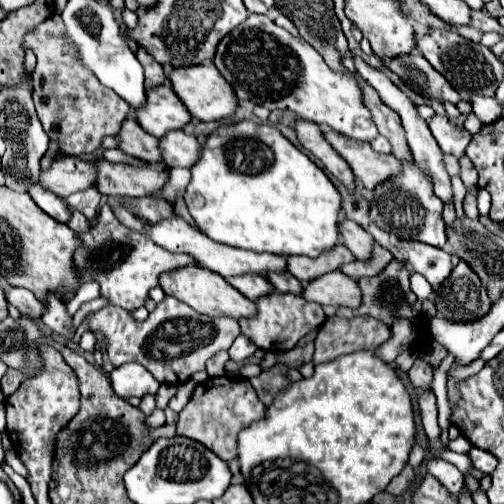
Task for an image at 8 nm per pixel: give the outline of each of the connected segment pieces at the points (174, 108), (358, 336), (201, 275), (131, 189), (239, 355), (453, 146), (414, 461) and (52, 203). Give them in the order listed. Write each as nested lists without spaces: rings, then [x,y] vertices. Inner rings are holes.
[[[168,83],[146,89],[146,103],[136,109],[136,121],[154,137],[162,137],[172,129],[182,129],[190,121],[190,113],[180,105]]]
[[[328,317],[318,331],[314,361],[324,363],[340,355],[374,349],[390,337],[390,329],[372,317]]]
[[[188,265],[188,267],[180,267],[174,271],[162,273],[160,275],[160,287],[164,289],[166,295],[180,299],[182,303],[190,305],[192,309],[196,309],[204,315],[212,315],[212,317],[228,315],[234,319],[256,315],[256,303],[254,301],[246,299],[240,291],[236,291],[230,283],[226,283],[226,279],[220,277],[218,273],[212,273],[200,265]]]
[[[94,159],[96,163],[96,187],[102,195],[128,195],[144,197],[152,189],[164,187],[168,181],[168,169],[162,163],[150,167],[132,167],[124,163],[108,163],[104,159]]]
[[[238,335],[236,341],[232,343],[232,347],[228,349],[228,353],[230,353],[230,359],[232,359],[232,361],[246,361],[256,349],[258,349],[258,347],[256,347],[248,337]]]
[[[440,115],[432,117],[432,121],[430,121],[430,131],[432,131],[434,139],[438,141],[438,145],[440,145],[440,149],[442,149],[444,153],[454,155],[454,157],[458,157],[458,159],[460,159],[462,155],[466,155],[464,151],[466,151],[468,141],[472,139],[472,135],[466,133],[464,129],[454,127],[454,125],[448,121],[448,117],[440,117]]]
[[[414,441],[414,445],[412,445],[412,451],[410,451],[410,459],[408,459],[408,463],[414,467],[414,471],[418,473],[418,467],[420,467],[420,463],[424,461],[424,457],[426,457],[426,449],[418,443],[418,441]]]
[[[32,185],[28,187],[30,197],[34,199],[34,203],[46,211],[50,217],[54,217],[60,223],[68,223],[68,205],[64,199],[56,197],[54,193],[48,193],[46,189],[40,189],[40,185]]]

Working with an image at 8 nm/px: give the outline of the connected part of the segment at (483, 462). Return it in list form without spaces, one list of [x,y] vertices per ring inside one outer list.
[[[472,447],[468,455],[470,455],[470,459],[472,459],[472,465],[474,465],[478,471],[482,471],[482,473],[486,473],[486,475],[494,473],[494,469],[496,469],[496,465],[498,465],[498,459],[496,459],[492,453]]]

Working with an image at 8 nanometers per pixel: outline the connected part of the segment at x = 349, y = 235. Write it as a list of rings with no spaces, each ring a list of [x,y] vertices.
[[[350,219],[340,221],[338,229],[340,229],[342,243],[354,253],[356,259],[368,259],[370,257],[370,251],[372,251],[372,245],[374,245],[374,237],[368,231],[364,231],[358,223],[354,223]]]

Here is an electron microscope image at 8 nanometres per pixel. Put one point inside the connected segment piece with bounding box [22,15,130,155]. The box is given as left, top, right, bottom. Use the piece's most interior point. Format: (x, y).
(77, 111)

